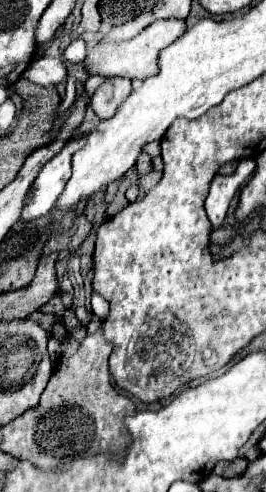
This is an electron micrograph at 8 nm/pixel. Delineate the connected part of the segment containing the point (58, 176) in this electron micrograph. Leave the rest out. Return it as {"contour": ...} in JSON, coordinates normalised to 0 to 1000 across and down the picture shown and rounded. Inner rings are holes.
{"contour":[[[320,272],[252,289],[244,301],[192,329],[177,329],[177,337],[162,337],[162,346],[139,354],[139,362],[124,370],[124,378],[132,378],[124,402],[117,402],[117,411],[86,415],[71,451],[117,451],[132,443],[154,443],[207,419],[222,394],[237,390],[237,378],[267,362],[267,321],[274,321],[282,305],[297,305],[297,297],[312,297],[312,280],[320,280]]]}

